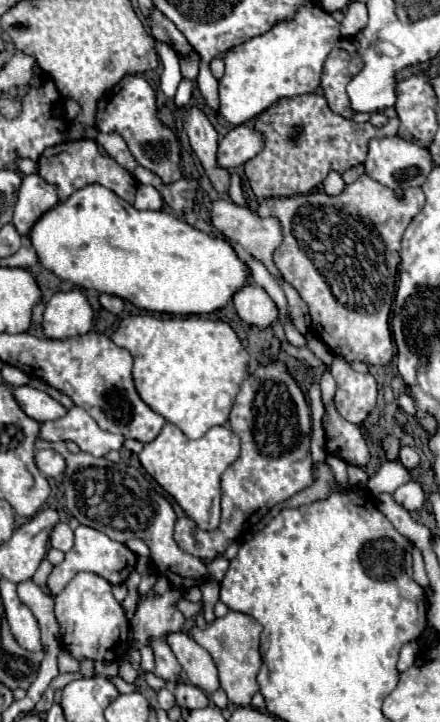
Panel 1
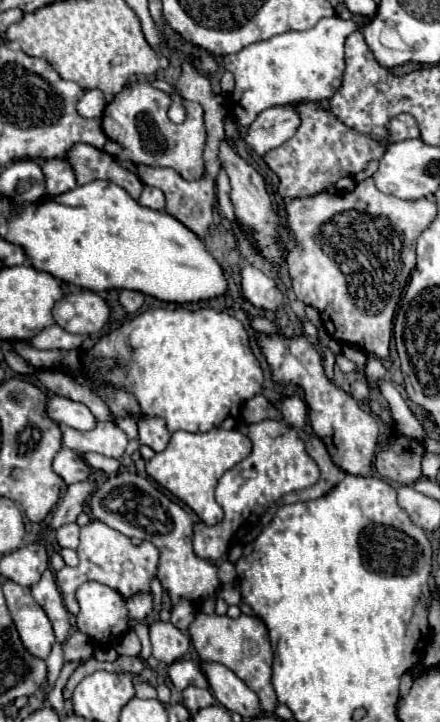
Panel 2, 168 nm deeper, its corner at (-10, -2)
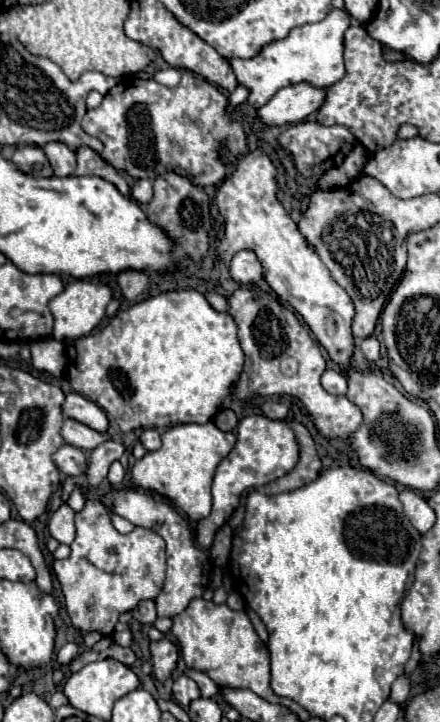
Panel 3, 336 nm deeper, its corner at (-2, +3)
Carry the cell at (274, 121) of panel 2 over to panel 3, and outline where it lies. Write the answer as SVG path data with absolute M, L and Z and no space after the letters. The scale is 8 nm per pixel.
M308 82L292 84L278 94L258 110L258 116L268 126L282 126L282 124L294 124L304 120L308 114L316 112L326 98L324 88L316 88Z

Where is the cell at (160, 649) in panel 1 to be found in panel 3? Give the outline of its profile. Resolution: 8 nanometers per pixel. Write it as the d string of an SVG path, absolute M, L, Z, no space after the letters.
M186 670L184 674L190 676L190 678L194 678L194 682L198 684L198 688L200 688L200 692L202 692L202 698L214 698L214 696L220 692L218 686L216 686L206 674L196 672L196 670Z

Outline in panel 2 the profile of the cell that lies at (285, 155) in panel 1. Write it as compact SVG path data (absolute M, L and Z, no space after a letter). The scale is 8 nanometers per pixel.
M304 101L296 105L296 111L300 115L300 127L296 129L294 137L288 139L278 149L272 149L264 155L266 165L278 175L278 193L286 199L294 197L310 197L326 191L330 185L334 185L342 177L354 177L356 173L364 171L370 161L382 159L386 147L396 141L414 139L418 137L418 125L412 115L402 113L396 115L388 125L388 137L386 139L374 139L366 133L358 133L352 127L346 127L332 111L324 109L316 101Z

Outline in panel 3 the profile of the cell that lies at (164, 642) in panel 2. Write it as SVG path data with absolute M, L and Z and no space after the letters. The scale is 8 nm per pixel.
M158 640L150 644L150 654L152 654L152 664L154 664L154 676L156 680L164 682L176 668L178 660L178 650L170 640Z

